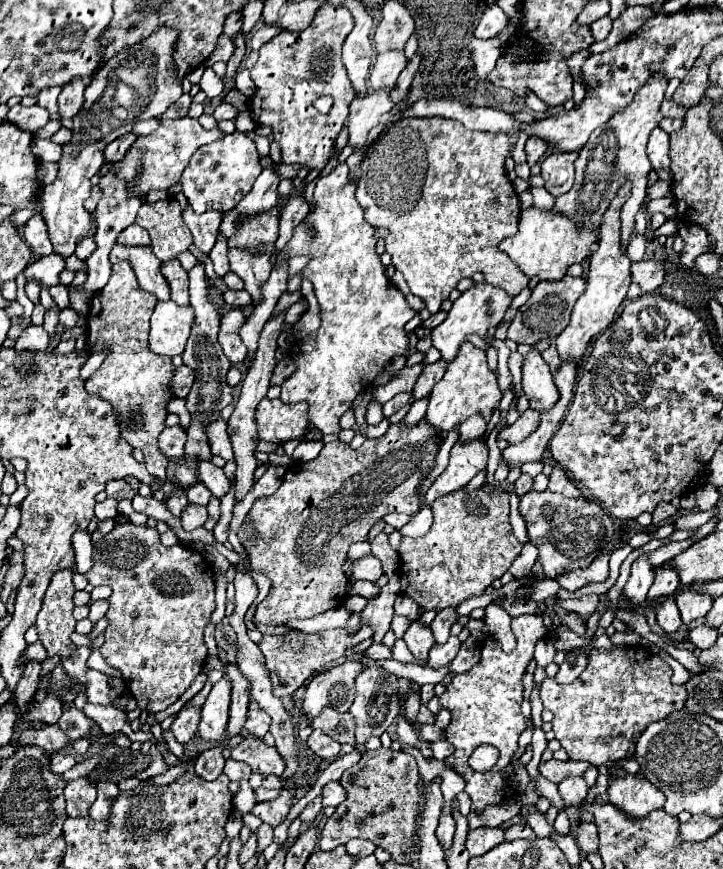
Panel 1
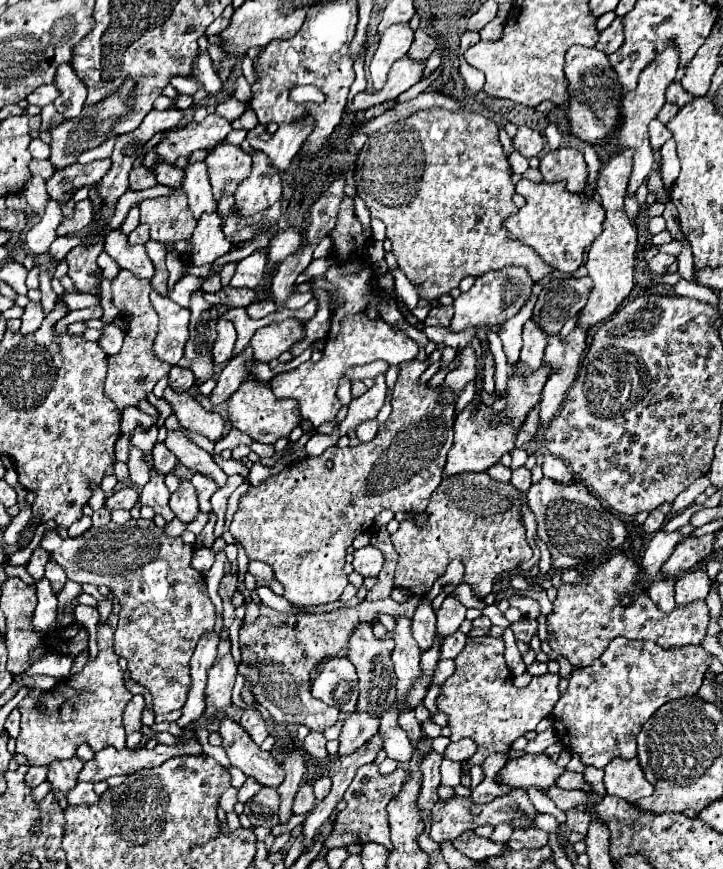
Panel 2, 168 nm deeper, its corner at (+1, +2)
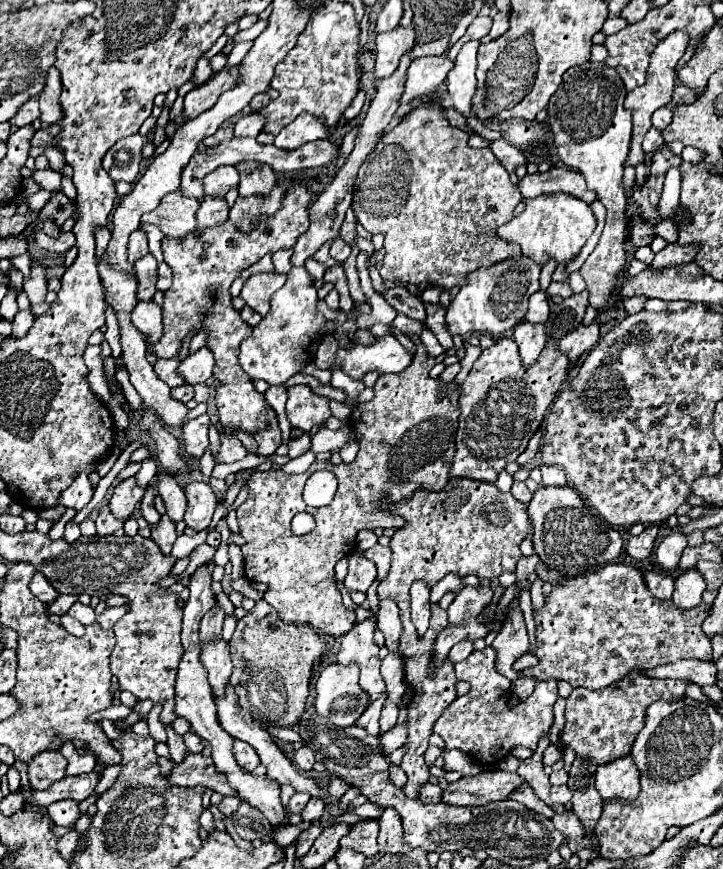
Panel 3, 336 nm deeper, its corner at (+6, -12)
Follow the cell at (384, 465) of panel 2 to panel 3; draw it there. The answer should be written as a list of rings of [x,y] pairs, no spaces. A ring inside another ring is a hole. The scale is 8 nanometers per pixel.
[[[413,338],[417,344],[417,354],[413,356],[413,362],[407,370],[399,374],[383,374],[375,382],[375,398],[365,404],[357,404],[353,412],[353,428],[359,436],[359,452],[357,458],[351,464],[339,464],[333,466],[331,462],[315,460],[307,472],[303,474],[285,474],[283,470],[269,470],[269,472],[255,472],[249,478],[249,496],[247,500],[237,508],[237,520],[239,520],[239,536],[245,538],[245,544],[241,546],[243,560],[245,560],[245,576],[253,582],[267,584],[267,592],[263,600],[277,610],[281,620],[293,622],[293,624],[309,624],[317,628],[323,634],[345,634],[355,624],[355,612],[347,610],[341,604],[341,592],[337,590],[337,578],[335,578],[335,564],[343,556],[347,556],[355,548],[355,536],[359,530],[373,530],[381,528],[401,528],[405,526],[405,520],[391,510],[381,510],[381,500],[405,500],[411,498],[417,490],[429,490],[439,492],[445,488],[449,480],[449,468],[455,454],[455,432],[457,432],[457,418],[459,418],[459,388],[455,382],[443,384],[441,380],[429,378],[429,370],[435,366],[435,358],[431,358],[421,340]],[[317,470],[329,470],[339,480],[339,490],[335,494],[335,500],[325,508],[311,508],[305,506],[301,494],[307,478]],[[297,512],[309,512],[317,526],[305,534],[295,536],[291,532],[291,520]]]

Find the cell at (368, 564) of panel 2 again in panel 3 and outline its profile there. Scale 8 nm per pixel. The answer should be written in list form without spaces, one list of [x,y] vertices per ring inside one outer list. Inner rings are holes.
[[[353,550],[347,556],[347,560],[349,560],[349,572],[347,572],[347,578],[345,578],[345,588],[349,592],[353,592],[353,590],[367,592],[367,588],[373,584],[375,576],[377,576],[373,562],[367,560],[361,550]]]

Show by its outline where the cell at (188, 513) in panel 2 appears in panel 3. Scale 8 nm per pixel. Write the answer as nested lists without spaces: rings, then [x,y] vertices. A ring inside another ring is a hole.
[[[167,472],[157,474],[157,492],[161,494],[161,498],[167,506],[167,516],[173,522],[183,520],[183,516],[185,516],[185,494],[171,474],[167,474]]]

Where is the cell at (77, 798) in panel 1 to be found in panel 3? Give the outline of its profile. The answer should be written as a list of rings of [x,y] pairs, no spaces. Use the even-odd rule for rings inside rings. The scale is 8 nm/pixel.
[[[45,750],[45,754],[37,754],[27,766],[33,790],[47,790],[53,782],[65,778],[67,760],[61,756],[59,750]]]

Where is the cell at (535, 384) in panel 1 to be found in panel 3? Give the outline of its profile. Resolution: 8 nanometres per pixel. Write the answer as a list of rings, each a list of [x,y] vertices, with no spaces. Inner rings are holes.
[[[521,322],[515,326],[513,330],[513,340],[519,346],[519,356],[521,362],[525,366],[531,366],[533,362],[537,362],[541,350],[545,348],[547,336],[541,324],[529,324],[529,322]]]

